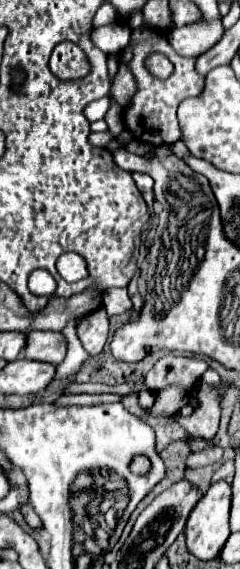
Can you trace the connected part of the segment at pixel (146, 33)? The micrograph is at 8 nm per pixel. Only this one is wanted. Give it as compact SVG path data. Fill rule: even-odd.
M137 28L131 34L131 42L135 48L135 56L129 62L131 72L135 74L137 80L137 94L131 98L129 106L125 108L123 116L125 116L125 126L127 130L131 130L133 138L139 142L145 142L149 146L163 146L163 144L175 144L177 140L181 140L181 130L177 124L177 106L181 100L189 98L189 96L197 96L197 92L201 92L203 88L203 76L195 72L195 58L183 58L179 56L171 44L167 40L163 40L161 36L155 36L153 30L145 30L145 28ZM149 54L163 54L171 60L173 64L173 72L169 78L161 80L155 78L147 68L145 68L145 60Z

